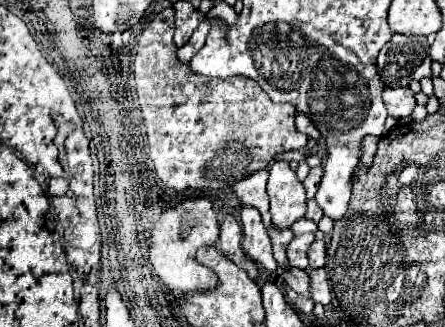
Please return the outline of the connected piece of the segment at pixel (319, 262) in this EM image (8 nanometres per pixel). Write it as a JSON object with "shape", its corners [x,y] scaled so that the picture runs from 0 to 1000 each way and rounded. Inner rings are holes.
{"shape":[[[708,734],[699,758],[690,765],[690,789],[694,789],[699,820],[726,820],[730,813],[730,740]]]}

